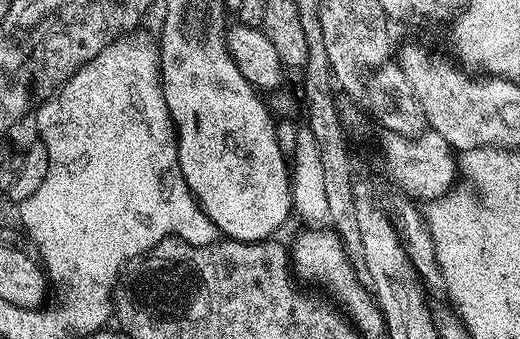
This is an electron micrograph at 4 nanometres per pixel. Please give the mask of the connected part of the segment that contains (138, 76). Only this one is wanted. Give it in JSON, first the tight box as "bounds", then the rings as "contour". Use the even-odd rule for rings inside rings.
{"bounds":[16,31,219,278],"contour":[[[142,31],[128,32],[100,50],[33,113],[32,123],[41,127],[53,168],[50,180],[42,184],[37,195],[32,195],[30,204],[26,208],[17,205],[16,216],[22,219],[27,241],[42,240],[43,247],[36,256],[49,274],[70,277],[82,272],[119,278],[127,265],[145,256],[162,240],[177,238],[192,246],[204,246],[213,244],[219,235],[218,228],[198,207],[179,168],[178,138],[164,102],[156,63],[158,41],[153,31]]]}

